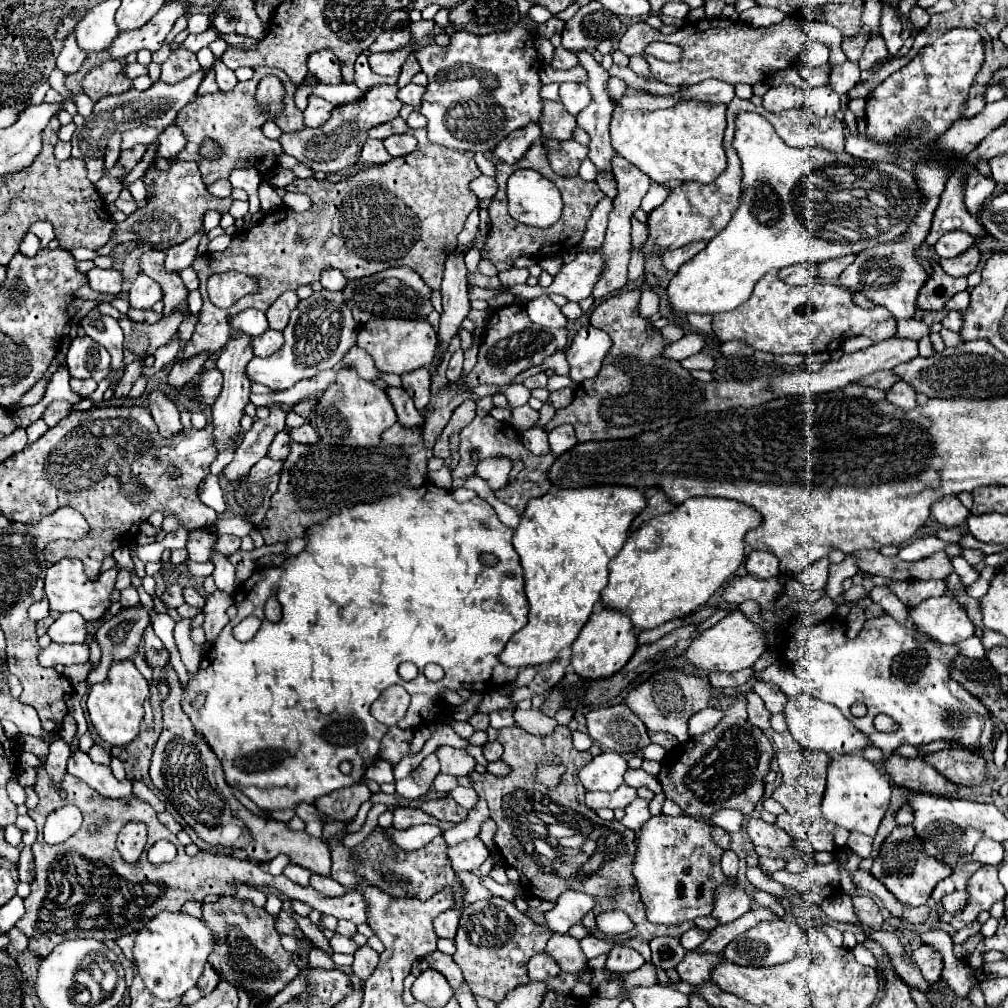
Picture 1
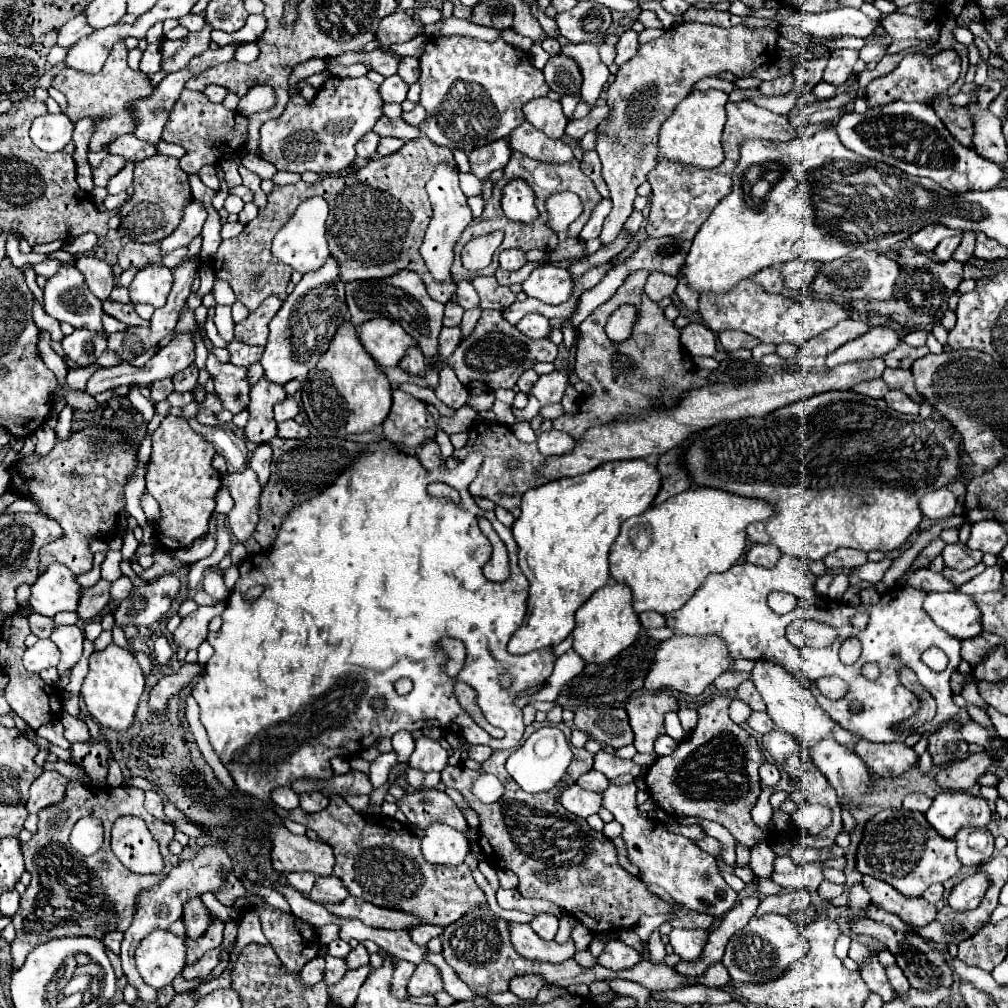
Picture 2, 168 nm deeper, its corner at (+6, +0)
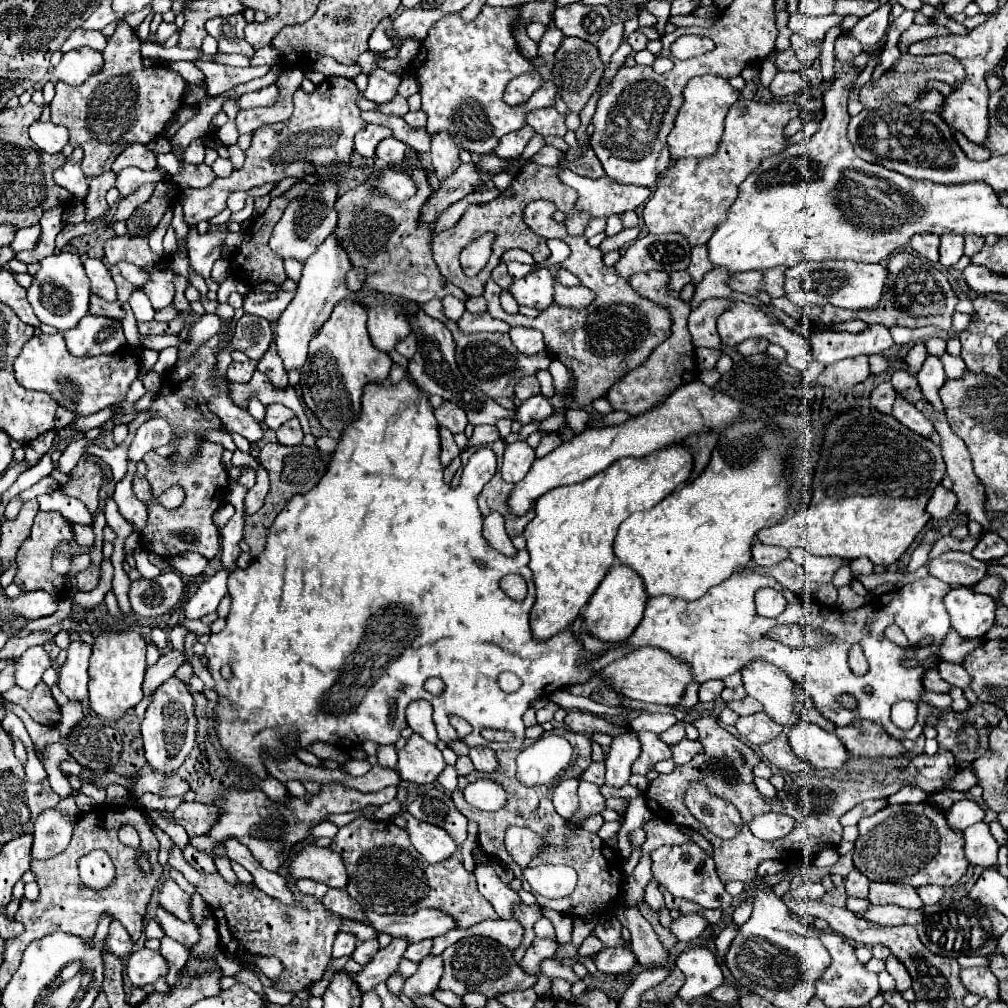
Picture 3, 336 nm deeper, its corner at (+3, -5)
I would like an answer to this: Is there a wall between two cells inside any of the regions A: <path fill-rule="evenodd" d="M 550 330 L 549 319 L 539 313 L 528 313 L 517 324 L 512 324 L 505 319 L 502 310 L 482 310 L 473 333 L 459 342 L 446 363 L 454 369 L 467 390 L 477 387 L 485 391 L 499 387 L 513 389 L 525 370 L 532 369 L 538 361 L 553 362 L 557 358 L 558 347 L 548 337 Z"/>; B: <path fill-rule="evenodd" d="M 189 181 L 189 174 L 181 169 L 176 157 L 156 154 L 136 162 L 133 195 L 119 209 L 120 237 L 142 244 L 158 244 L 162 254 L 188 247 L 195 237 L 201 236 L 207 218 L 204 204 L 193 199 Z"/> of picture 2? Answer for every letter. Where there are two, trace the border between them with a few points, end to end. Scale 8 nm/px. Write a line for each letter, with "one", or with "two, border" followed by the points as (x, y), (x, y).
A: two, border (516, 324), (521, 331), (529, 336), (547, 336)
B: two, border (193, 199), (184, 208), (180, 223), (159, 244)

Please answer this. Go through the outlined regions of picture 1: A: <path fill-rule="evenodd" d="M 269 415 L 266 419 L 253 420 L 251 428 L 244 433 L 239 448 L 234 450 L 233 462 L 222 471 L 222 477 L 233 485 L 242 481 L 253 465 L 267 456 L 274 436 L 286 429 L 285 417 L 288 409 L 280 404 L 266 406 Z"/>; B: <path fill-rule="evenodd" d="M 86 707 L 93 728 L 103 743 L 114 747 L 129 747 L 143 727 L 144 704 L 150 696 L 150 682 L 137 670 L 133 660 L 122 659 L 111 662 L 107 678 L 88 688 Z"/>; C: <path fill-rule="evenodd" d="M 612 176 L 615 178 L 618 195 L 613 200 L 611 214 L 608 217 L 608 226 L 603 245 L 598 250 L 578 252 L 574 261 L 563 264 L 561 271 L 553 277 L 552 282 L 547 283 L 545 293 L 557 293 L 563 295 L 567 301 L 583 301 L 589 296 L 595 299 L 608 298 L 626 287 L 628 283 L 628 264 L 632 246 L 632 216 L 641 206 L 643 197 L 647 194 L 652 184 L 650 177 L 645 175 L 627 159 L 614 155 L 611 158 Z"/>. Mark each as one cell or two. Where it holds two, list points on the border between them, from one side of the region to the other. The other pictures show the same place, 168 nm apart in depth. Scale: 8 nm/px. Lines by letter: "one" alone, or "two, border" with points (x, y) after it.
A: one
B: one
C: two, border (598, 249), (602, 255), (603, 264), (602, 271), (592, 288), (592, 295)

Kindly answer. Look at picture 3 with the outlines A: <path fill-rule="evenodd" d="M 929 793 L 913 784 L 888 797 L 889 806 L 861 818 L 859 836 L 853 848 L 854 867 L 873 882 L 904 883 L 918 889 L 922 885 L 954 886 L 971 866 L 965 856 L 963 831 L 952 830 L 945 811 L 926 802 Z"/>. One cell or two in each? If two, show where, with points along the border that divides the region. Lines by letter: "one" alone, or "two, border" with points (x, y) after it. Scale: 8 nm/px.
A: two, border (925, 801), (907, 803), (889, 805)

